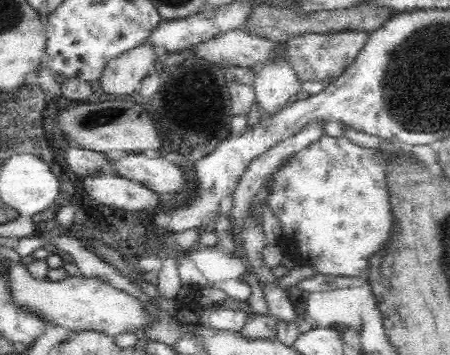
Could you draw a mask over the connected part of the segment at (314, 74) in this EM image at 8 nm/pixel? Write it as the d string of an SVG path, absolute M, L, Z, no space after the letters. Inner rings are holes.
M345 31L336 33L303 33L285 43L285 51L291 57L291 66L299 82L317 82L329 86L342 76L343 72L355 62L359 52L367 44L370 32Z

